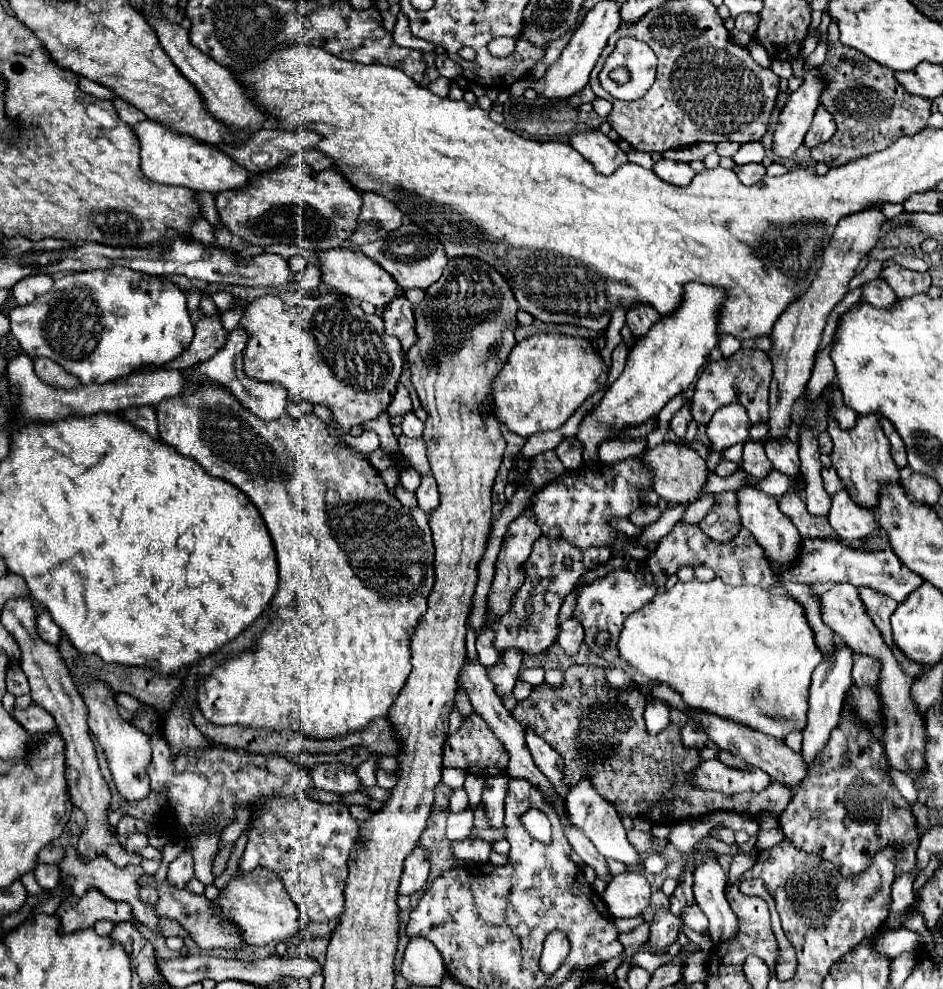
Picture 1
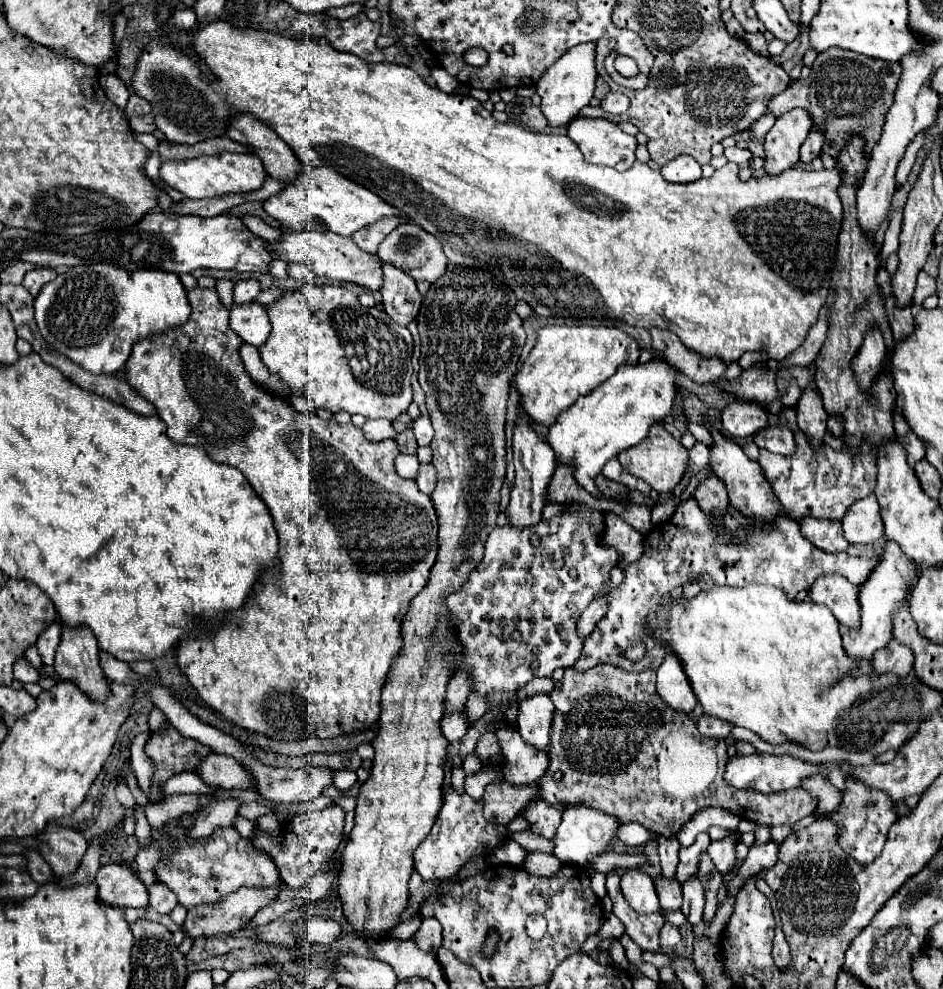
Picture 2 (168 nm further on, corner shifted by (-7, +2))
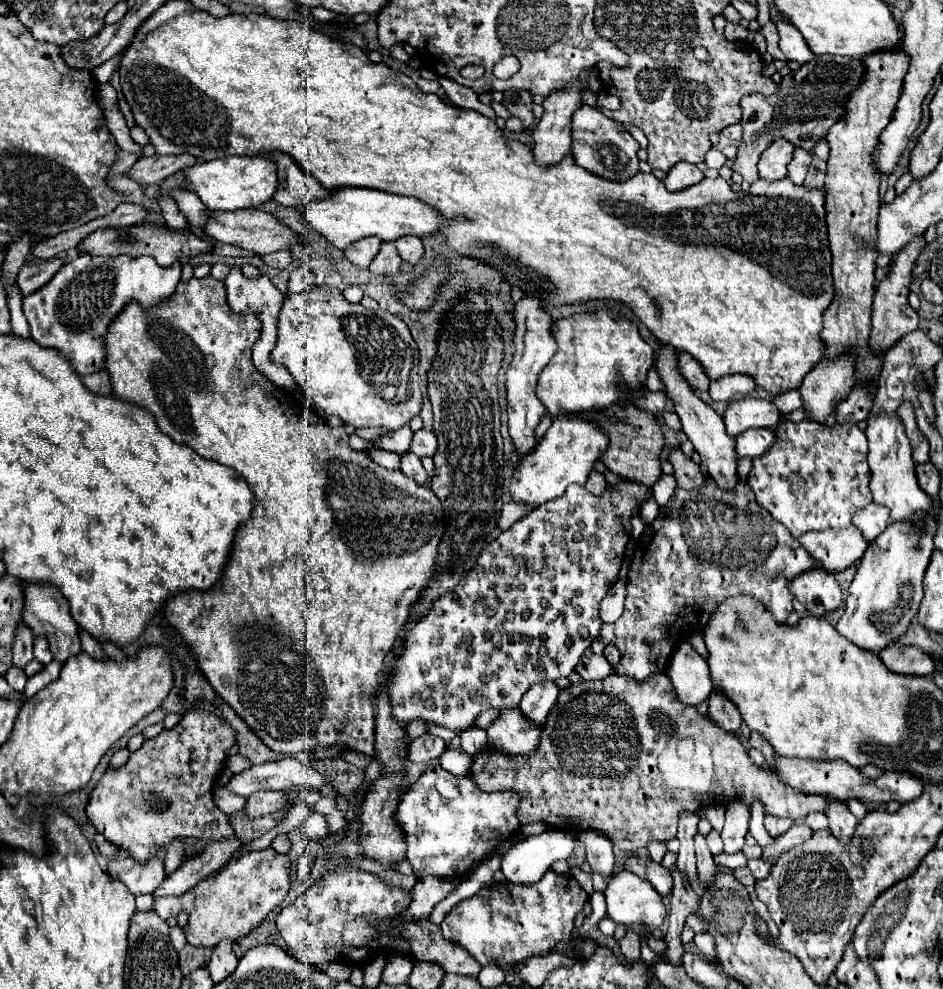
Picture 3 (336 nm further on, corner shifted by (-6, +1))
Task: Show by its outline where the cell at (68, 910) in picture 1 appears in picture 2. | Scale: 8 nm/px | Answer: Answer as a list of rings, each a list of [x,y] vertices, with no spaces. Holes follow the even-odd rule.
[[[125,863],[101,865],[95,881],[99,885],[99,899],[107,905],[127,909],[127,907],[145,907],[149,903],[147,887]]]

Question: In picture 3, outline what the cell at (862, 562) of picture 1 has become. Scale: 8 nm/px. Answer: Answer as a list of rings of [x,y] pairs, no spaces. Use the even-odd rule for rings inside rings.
[[[712,480],[708,482],[706,488],[694,490],[694,492],[686,492],[686,490],[682,490],[682,488],[676,488],[676,492],[674,492],[674,496],[670,498],[670,502],[662,508],[662,512],[656,516],[656,520],[654,520],[652,524],[648,524],[648,526],[652,526],[652,528],[646,528],[644,534],[640,536],[640,540],[636,542],[634,558],[642,558],[642,560],[628,572],[624,614],[622,614],[620,620],[616,620],[614,624],[602,624],[600,636],[594,640],[594,644],[590,646],[590,650],[586,652],[586,656],[582,656],[580,662],[576,664],[576,672],[582,676],[582,680],[600,680],[600,678],[606,678],[610,672],[618,672],[618,674],[626,674],[626,676],[632,676],[632,678],[636,678],[636,680],[642,682],[642,680],[648,678],[652,672],[666,670],[670,652],[672,652],[682,640],[686,640],[686,630],[682,628],[682,624],[688,622],[688,624],[692,624],[692,630],[702,630],[702,626],[706,624],[706,620],[710,618],[710,614],[714,612],[714,608],[716,608],[722,600],[732,598],[732,596],[736,596],[736,594],[752,594],[752,596],[756,596],[756,598],[774,614],[774,618],[776,618],[778,622],[784,622],[784,620],[790,616],[790,612],[792,612],[793,596],[792,592],[790,592],[790,588],[788,588],[790,580],[794,580],[796,576],[808,572],[810,568],[822,568],[822,564],[818,564],[818,560],[814,560],[814,558],[806,552],[806,548],[802,548],[802,544],[800,544],[794,536],[790,536],[790,532],[788,532],[780,522],[776,522],[764,508],[758,506],[758,502],[756,502],[756,498],[754,498],[754,492],[750,492],[750,486],[748,486],[744,480],[740,480],[740,484],[736,486],[736,490],[732,490],[732,492],[726,492],[726,490],[718,488]],[[608,644],[614,644],[614,646],[620,650],[620,654],[622,654],[622,658],[620,658],[620,662],[618,662],[616,668],[612,668],[612,666],[608,664],[608,660],[604,658],[604,648],[606,648]]]

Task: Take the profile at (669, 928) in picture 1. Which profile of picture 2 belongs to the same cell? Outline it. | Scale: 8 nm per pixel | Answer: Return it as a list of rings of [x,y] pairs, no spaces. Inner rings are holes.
[[[657,877],[655,887],[657,887],[657,895],[659,895],[663,909],[667,909],[667,911],[681,909],[681,885],[675,879]]]

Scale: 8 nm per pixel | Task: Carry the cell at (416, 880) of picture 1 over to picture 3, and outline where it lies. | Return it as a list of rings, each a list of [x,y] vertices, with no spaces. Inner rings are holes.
[[[436,768],[436,770],[426,770],[416,784],[412,784],[404,796],[402,802],[398,806],[396,818],[402,824],[404,832],[406,832],[406,860],[412,864],[414,874],[418,878],[424,878],[428,874],[436,874],[442,878],[452,878],[460,872],[460,876],[464,876],[466,872],[462,872],[464,868],[472,868],[474,864],[484,862],[486,858],[494,856],[496,848],[510,838],[518,828],[518,818],[514,816],[514,810],[518,806],[518,794],[514,792],[482,792],[470,776],[464,778],[456,778],[450,772]]]

